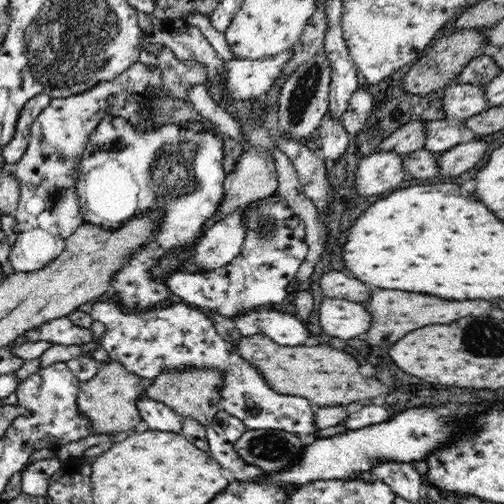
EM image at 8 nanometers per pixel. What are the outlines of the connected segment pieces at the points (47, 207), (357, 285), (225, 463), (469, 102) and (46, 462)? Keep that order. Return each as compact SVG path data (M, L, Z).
M136 62L125 73L119 74L115 81L101 82L83 93L78 93L66 98L55 98L50 101L39 117L32 123L28 149L14 163L7 163L5 168L14 173L20 185L20 200L13 216L18 223L19 233L16 242L12 245L9 256L15 272L32 272L44 268L52 259L58 258L64 250L65 242L76 229L85 222L80 201L76 192L76 181L79 177L81 154L90 142L91 134L99 122L106 117L122 117L132 124L138 133L153 131L155 126L154 101L170 97L169 90L163 84L163 74L159 66L148 66L143 62Z
M333 270L320 278L318 287L325 298L339 298L352 300L352 302L366 300L372 294L372 288L364 286L360 280L354 280L352 276L346 276L344 272Z
M221 410L205 429L209 453L220 463L222 468L234 472L236 480L258 481L268 477L266 471L244 463L232 449L234 442L247 431L240 419Z
M464 83L445 87L441 109L444 118L452 123L460 125L462 121L489 107L484 101L482 87Z
M55 456L29 464L22 471L21 492L30 496L44 497L47 494L49 479L62 468L64 462Z

